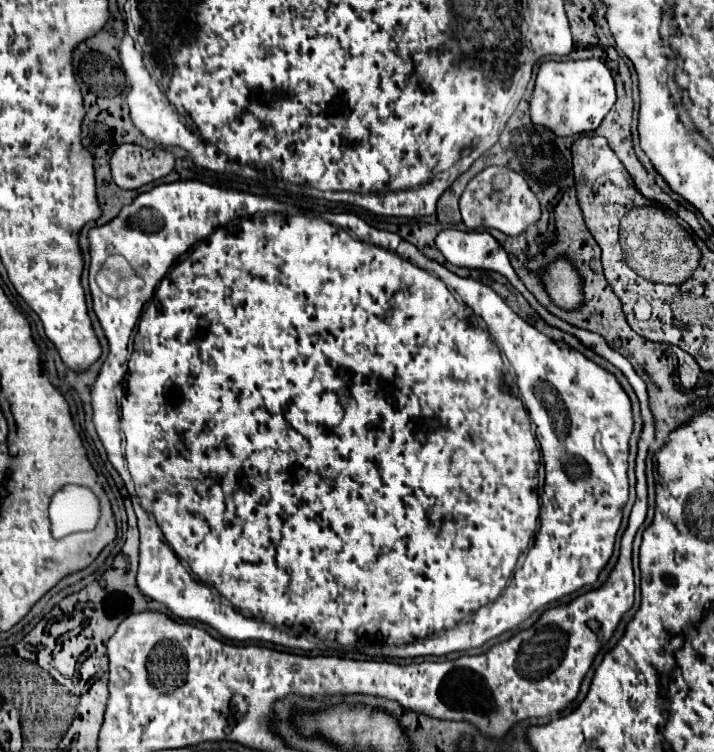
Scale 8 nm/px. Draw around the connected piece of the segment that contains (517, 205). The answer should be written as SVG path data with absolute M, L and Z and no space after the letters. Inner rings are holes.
M488 166L468 182L466 190L460 196L460 212L462 212L464 224L470 230L496 228L508 236L516 236L540 220L540 202L534 196L534 192L530 190L530 186L526 184L522 174L518 174L506 166ZM498 174L504 174L510 180L510 184L506 188L498 190L494 186L494 178Z

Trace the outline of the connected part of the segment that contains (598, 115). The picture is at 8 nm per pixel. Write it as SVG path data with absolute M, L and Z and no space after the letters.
M546 60L536 74L534 92L530 98L530 118L534 124L552 130L556 136L574 136L592 132L600 126L608 110L616 102L616 90L610 70L600 60L556 62Z

